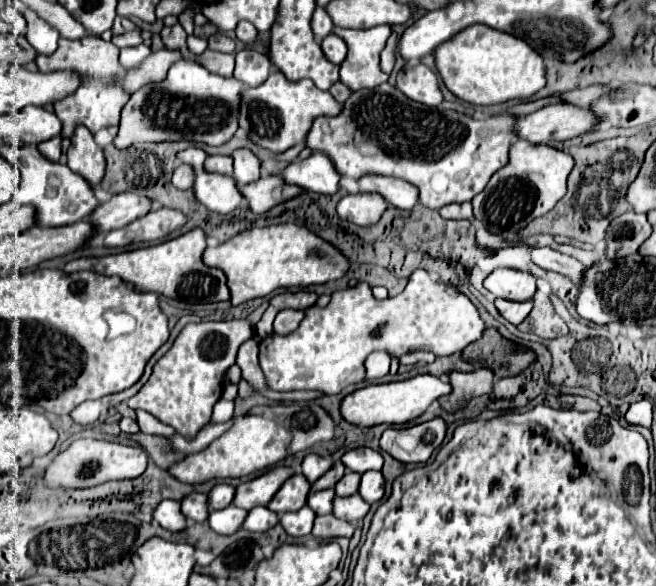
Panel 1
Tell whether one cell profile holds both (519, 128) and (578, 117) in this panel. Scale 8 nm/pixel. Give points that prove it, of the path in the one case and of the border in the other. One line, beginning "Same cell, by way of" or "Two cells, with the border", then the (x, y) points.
Same cell, by way of (548, 125)

